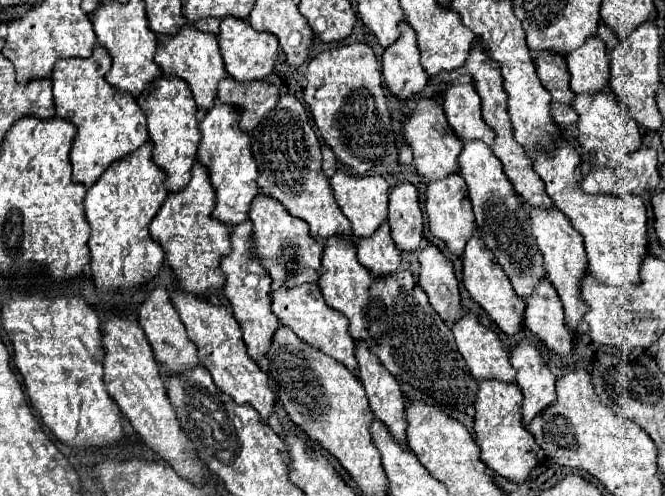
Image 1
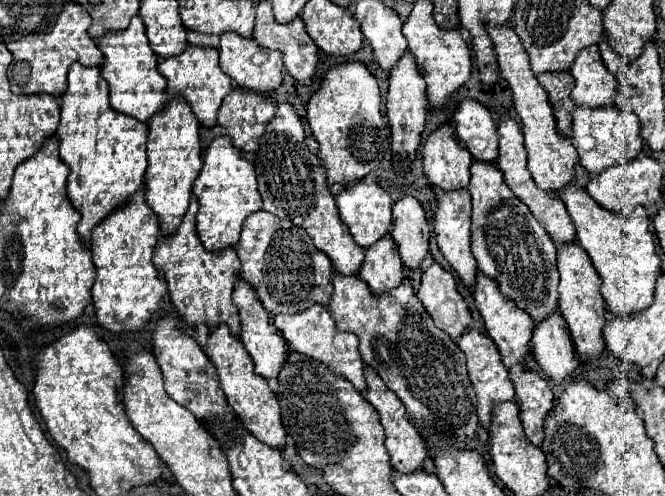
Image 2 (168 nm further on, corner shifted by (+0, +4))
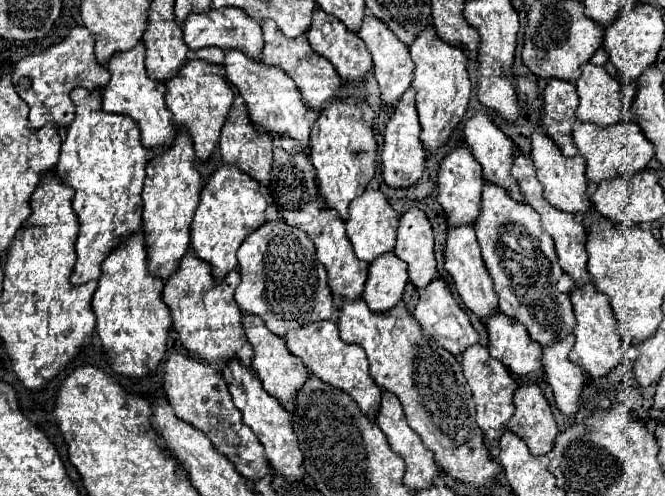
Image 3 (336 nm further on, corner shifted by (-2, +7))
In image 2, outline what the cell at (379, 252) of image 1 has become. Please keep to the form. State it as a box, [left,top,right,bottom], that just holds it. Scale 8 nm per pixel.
[359,233,403,295]

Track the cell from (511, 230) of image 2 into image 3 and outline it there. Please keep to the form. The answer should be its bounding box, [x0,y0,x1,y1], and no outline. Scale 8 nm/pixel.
[475,182,577,348]

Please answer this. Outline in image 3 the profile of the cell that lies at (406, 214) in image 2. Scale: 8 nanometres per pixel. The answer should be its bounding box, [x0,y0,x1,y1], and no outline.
[395,208,437,290]

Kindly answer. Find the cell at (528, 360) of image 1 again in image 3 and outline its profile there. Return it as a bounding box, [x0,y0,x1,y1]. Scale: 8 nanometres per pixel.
[509,384,559,456]

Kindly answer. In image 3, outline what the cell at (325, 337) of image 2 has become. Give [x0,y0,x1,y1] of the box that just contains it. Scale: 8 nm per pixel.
[285,320,383,416]

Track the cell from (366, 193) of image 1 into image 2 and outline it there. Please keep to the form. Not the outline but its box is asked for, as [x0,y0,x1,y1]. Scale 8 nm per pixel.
[335,183,393,247]

